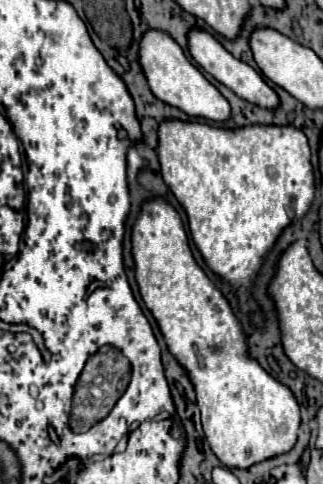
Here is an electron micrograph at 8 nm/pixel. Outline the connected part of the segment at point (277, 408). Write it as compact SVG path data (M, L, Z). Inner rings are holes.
M162 198L144 202L142 212L132 228L132 254L136 262L140 296L156 318L160 332L168 344L168 350L190 374L190 380L196 390L198 408L202 412L206 442L210 444L216 458L228 468L250 468L268 458L290 452L298 440L300 430L300 406L292 390L274 380L256 360L248 356L240 322L236 320L222 292L196 264L178 212Z

